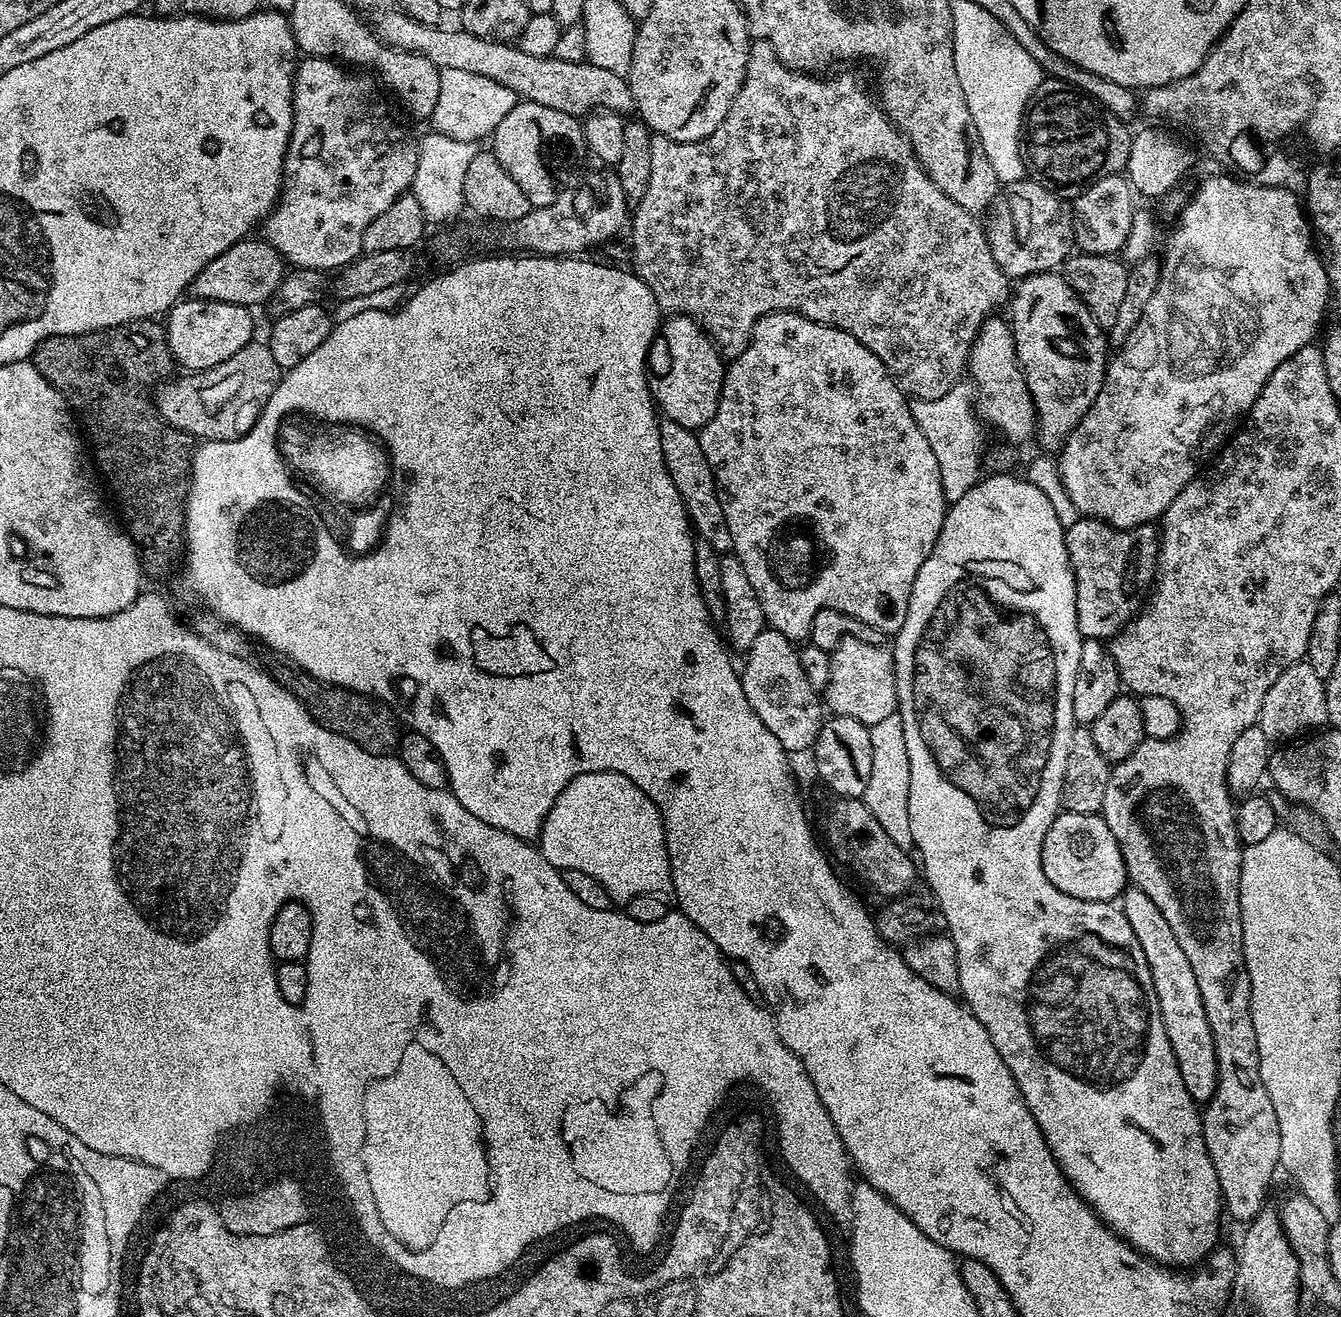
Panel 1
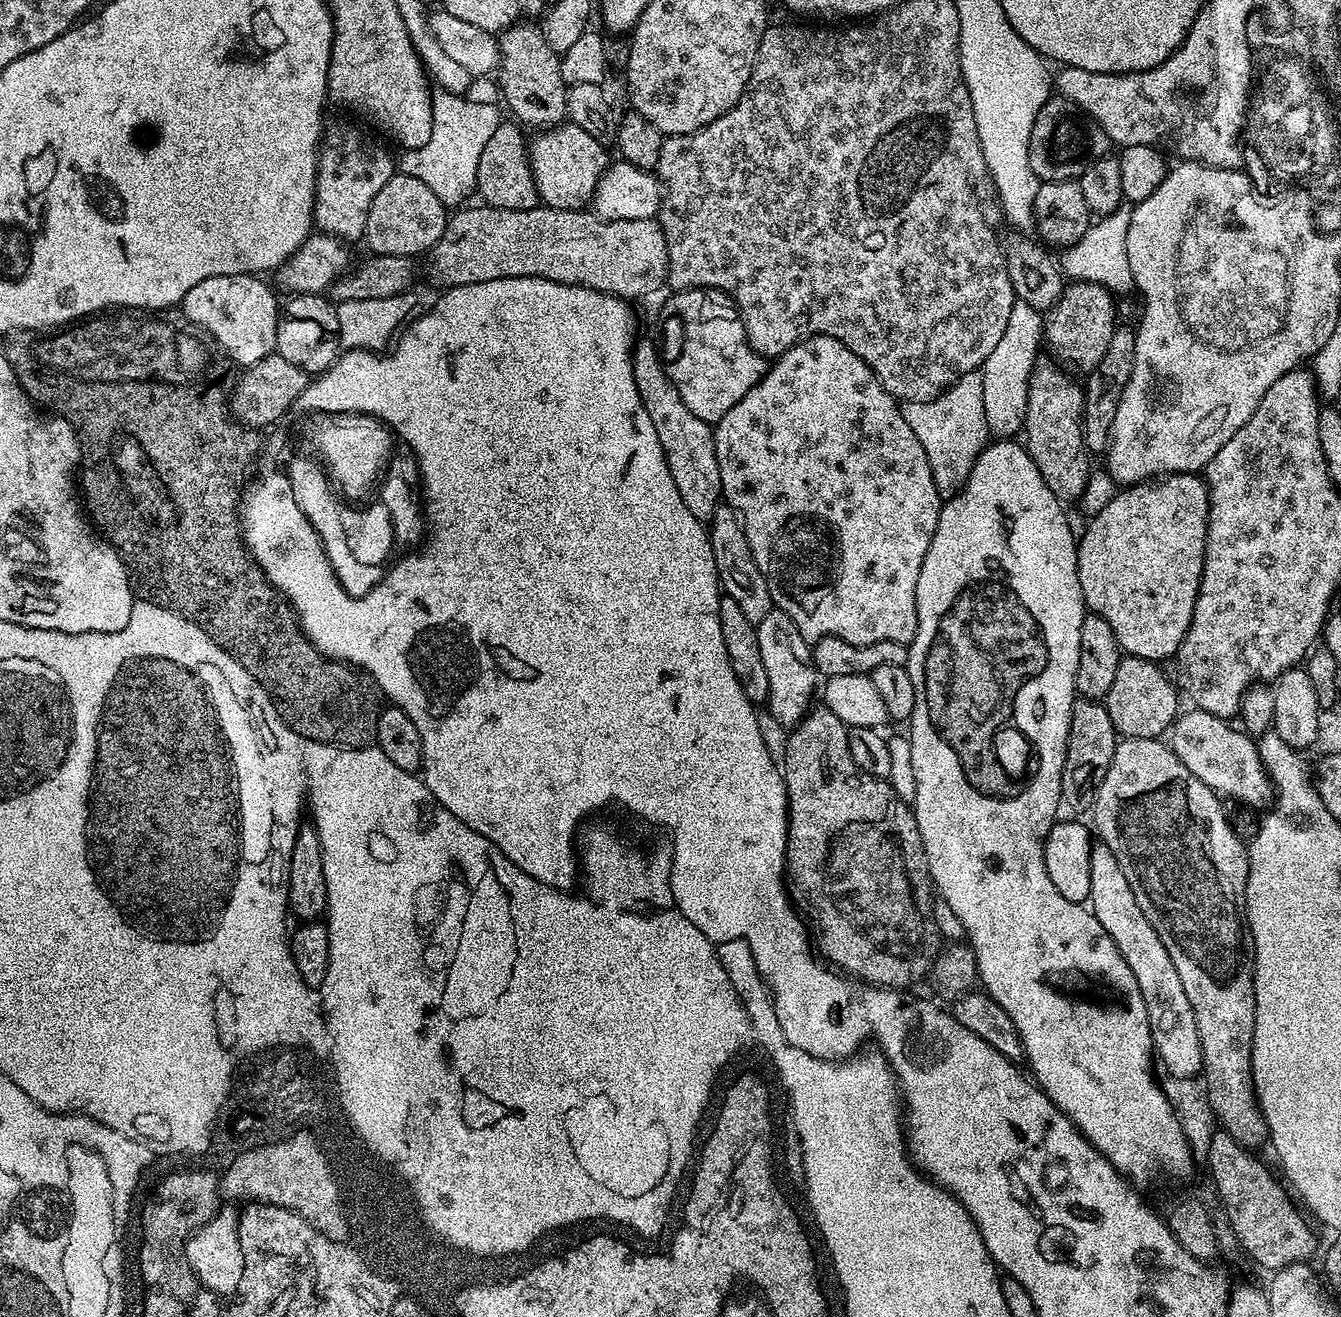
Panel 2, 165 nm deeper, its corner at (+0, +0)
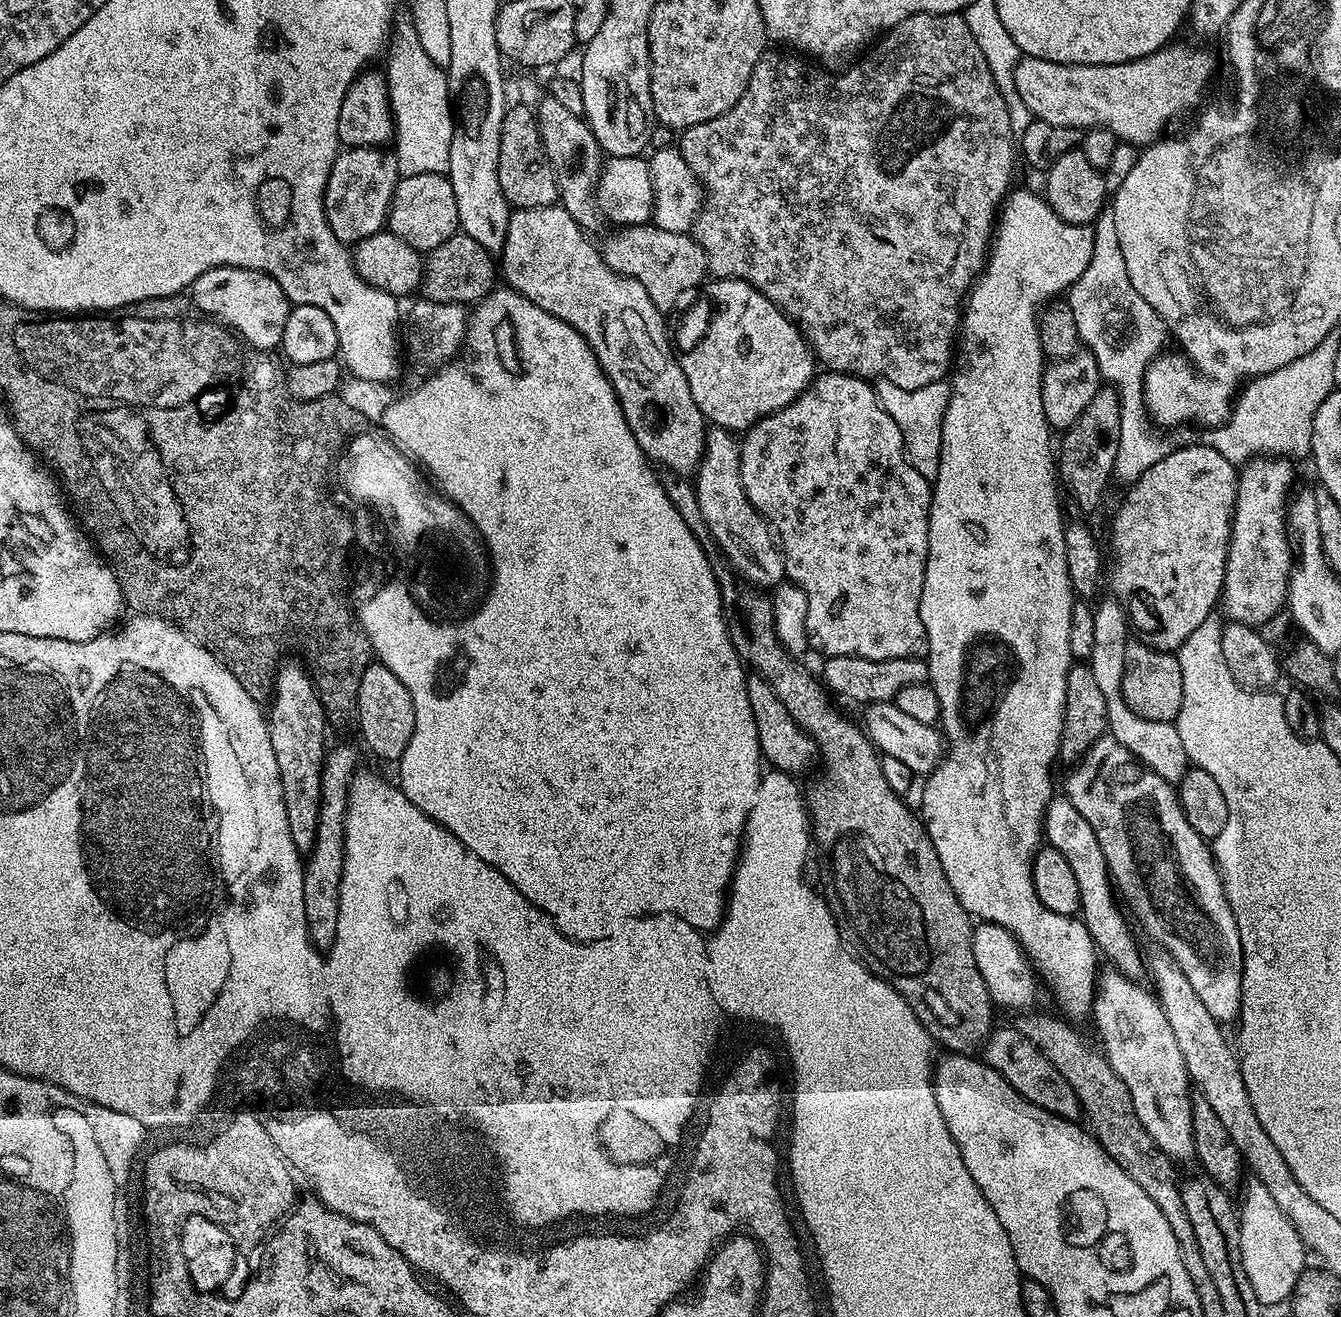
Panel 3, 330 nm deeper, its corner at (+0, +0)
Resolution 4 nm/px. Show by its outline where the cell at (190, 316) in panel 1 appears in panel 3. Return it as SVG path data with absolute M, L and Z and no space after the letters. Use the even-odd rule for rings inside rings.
M222 266L206 270L190 289L192 300L201 308L205 317L222 321L247 344L256 348L276 350L280 348L282 334L286 330L286 318L290 305L282 286L258 270L246 270L234 266Z

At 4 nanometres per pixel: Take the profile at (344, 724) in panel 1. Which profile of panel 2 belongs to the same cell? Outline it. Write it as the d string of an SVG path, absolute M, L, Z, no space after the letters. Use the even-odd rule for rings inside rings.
M102 314L91 318L81 318L67 326L55 330L37 330L34 332L13 332L7 337L2 354L10 362L18 382L24 392L41 409L51 410L57 416L72 423L72 429L80 438L80 466L78 484L82 489L82 504L90 517L91 523L102 530L103 539L111 544L112 549L120 555L124 569L128 572L128 581L136 600L145 600L157 604L160 608L169 608L187 620L193 620L218 646L228 653L263 686L272 697L284 724L290 726L298 735L308 740L317 740L323 744L335 744L338 748L366 748L376 743L378 718L382 707L382 693L373 676L363 670L357 670L343 660L329 660L323 656L301 630L291 604L268 583L264 571L256 565L242 539L242 525L237 520L237 504L239 492L244 488L241 472L252 457L253 429L244 427L230 411L230 397L234 387L234 372L226 368L225 359L218 360L219 353L215 347L207 348L196 336L159 320L159 315L142 314L136 320L130 314Z

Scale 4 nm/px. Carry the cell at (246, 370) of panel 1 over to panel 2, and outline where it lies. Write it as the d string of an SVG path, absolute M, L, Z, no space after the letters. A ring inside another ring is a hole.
M279 354L262 358L258 363L245 367L240 373L230 397L230 411L244 427L253 430L264 430L283 421L289 415L291 404L300 398L302 390L306 390L310 383L309 373L286 362L286 358Z

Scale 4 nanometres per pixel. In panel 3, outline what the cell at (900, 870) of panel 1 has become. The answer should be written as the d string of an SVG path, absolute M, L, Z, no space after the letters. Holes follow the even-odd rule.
M977 923L972 934L972 949L974 960L978 962L978 970L981 971L988 987L988 993L997 1005L1020 1008L1016 1010L1032 1010L1037 1007L1036 995L1041 988L1038 973L1025 954L1023 946L1014 938L1014 934L1010 934L1010 930L997 924Z

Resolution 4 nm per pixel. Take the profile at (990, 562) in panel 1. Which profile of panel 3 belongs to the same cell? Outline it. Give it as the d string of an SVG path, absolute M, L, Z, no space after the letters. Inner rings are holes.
M1009 191L1002 205L994 239L988 253L988 262L973 283L972 291L962 309L958 347L954 352L954 367L950 372L952 393L948 399L948 409L942 426L940 465L932 484L932 505L928 511L928 557L924 571L920 613L922 626L928 631L926 653L928 683L932 685L940 703L938 724L942 729L943 739L946 741L946 755L941 759L940 765L927 777L922 789L922 795L924 795L922 819L927 827L928 837L934 842L938 862L942 862L942 870L946 878L958 902L962 902L969 916L1010 930L1010 934L1014 934L1014 938L1023 946L1025 954L1032 961L1039 979L1045 985L1048 983L1052 987L1061 1010L1065 1012L1061 1013L1068 1018L1084 1015L1087 1017L1092 1011L1092 998L1098 979L1098 967L1096 968L1098 945L1092 941L1090 930L1084 924L1083 919L1056 914L1054 910L1048 910L1042 904L1042 898L1038 896L1038 890L1034 888L1032 877L1032 860L1042 844L1044 812L1054 795L1052 763L1057 763L1060 754L1062 722L1066 706L1066 678L1074 663L1070 650L1070 610L1074 603L1074 593L1066 570L1066 542L1064 541L1066 519L1064 520L1063 514L1060 513L1062 492L1058 487L1058 460L1054 455L1054 448L1052 452L1054 432L1046 422L1046 410L1042 406L1042 378L1046 367L1046 357L1040 341L1038 317L1042 306L1047 306L1057 298L1063 297L1072 284L1078 282L1078 278L1082 278L1082 272L1086 270L1086 266L1090 266L1090 254L1094 254L1096 234L1089 225L1071 224L1058 218L1058 214L1054 214L1054 210L1048 205L1043 195L1036 193L1035 196L1032 192L1016 191Z

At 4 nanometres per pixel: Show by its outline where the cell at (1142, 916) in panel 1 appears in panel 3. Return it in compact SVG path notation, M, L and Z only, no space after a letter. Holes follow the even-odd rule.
M1063 794L1053 795L1047 810L1044 812L1044 831L1047 843L1056 848L1070 862L1070 870L1074 870L1074 878L1078 878L1080 891L1080 912L1084 924L1090 930L1092 941L1098 945L1099 951L1108 955L1113 969L1139 981L1140 975L1146 972L1146 956L1136 945L1136 936L1120 909L1121 901L1114 891L1114 881L1108 874L1106 858L1102 854L1102 846L1098 846L1098 834L1094 834L1094 826L1074 810L1074 806Z

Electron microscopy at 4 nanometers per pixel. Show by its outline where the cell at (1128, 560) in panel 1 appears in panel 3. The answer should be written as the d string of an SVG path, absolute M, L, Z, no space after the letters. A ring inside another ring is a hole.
M1203 442L1188 444L1185 448L1177 446L1170 454L1166 454L1166 458L1162 458L1162 462L1154 462L1154 466L1150 466L1150 470L1146 470L1146 474L1142 474L1142 478L1135 480L1125 492L1128 493L1125 494L1124 501L1121 502L1120 509L1117 510L1116 517L1112 520L1112 556L1116 561L1113 564L1111 561L1110 564L1110 584L1112 580L1112 588L1117 592L1113 593L1122 601L1131 627L1135 631L1136 628L1140 631L1139 643L1157 648L1159 652L1175 653L1182 646L1182 642L1186 642L1186 638L1190 638L1190 634L1194 634L1194 630L1198 630L1198 626L1202 626L1202 622L1206 622L1206 618L1217 611L1221 603L1226 558L1232 533L1232 515L1238 494L1238 468L1226 458L1222 458L1218 450L1206 446Z

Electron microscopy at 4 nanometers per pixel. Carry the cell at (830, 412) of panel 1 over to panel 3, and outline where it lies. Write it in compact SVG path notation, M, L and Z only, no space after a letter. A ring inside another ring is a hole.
M821 371L808 385L808 389L790 406L770 414L759 420L752 428L743 433L739 441L740 473L742 474L742 490L746 490L746 498L764 515L772 525L780 549L784 552L784 575L791 583L806 590L806 630L808 643L813 649L829 656L857 656L871 660L886 658L923 657L928 651L928 631L922 626L920 603L922 602L922 586L924 571L928 557L928 511L932 505L932 484L908 461L904 453L902 430L886 414L876 396L876 389L867 379L850 376L847 372Z

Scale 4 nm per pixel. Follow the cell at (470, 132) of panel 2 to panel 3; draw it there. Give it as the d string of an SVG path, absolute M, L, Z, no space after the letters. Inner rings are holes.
M400 6L392 14L392 34L386 49L388 97L399 124L394 133L394 155L400 176L447 173L454 123L454 105L448 94L448 73L439 68L418 42L412 13Z

